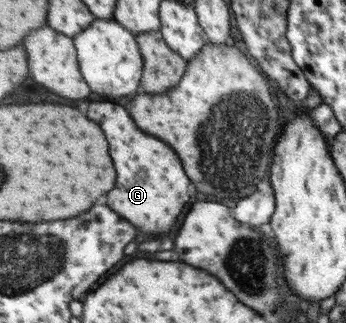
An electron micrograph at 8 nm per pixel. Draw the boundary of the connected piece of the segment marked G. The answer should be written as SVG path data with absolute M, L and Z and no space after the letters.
M89 103L89 119L97 119L109 135L109 147L113 147L113 163L117 163L117 187L109 191L107 203L125 215L129 223L137 223L143 233L165 233L175 223L177 215L189 201L189 181L181 169L177 155L151 135L139 131L127 111L113 103Z

